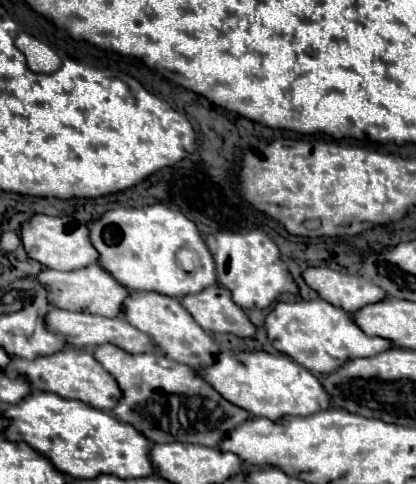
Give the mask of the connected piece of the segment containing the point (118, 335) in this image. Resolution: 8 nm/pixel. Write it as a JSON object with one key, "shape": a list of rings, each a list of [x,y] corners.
{"shape":[[[51,309],[47,313],[47,329],[57,333],[57,335],[63,335],[67,339],[67,343],[71,347],[77,347],[77,349],[93,349],[97,345],[105,345],[105,343],[111,343],[111,345],[117,345],[117,347],[123,347],[123,351],[131,353],[131,355],[137,355],[137,353],[147,353],[147,351],[153,351],[153,345],[151,345],[151,339],[149,335],[141,333],[139,329],[131,327],[125,319],[121,317],[101,317],[101,315],[89,315],[89,313],[71,313],[71,311],[63,311],[63,309]]]}

